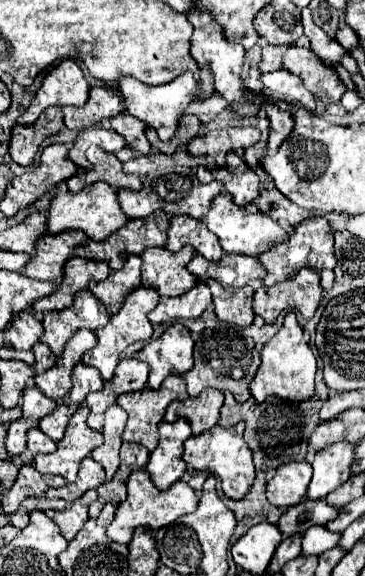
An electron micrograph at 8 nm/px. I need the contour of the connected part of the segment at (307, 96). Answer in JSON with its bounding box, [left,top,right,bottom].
[261,68,317,112]

